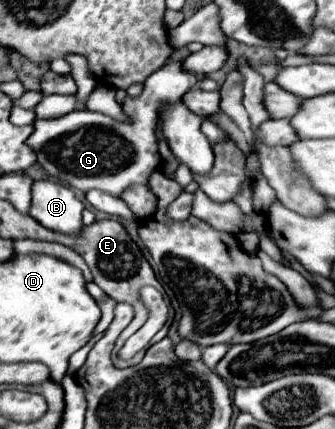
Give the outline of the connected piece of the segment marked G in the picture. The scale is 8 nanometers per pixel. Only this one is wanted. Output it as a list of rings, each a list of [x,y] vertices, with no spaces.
[[[181,62],[163,64],[145,80],[145,90],[137,100],[123,102],[123,112],[133,120],[133,124],[121,124],[111,116],[89,110],[73,110],[69,116],[61,116],[61,120],[35,120],[35,132],[29,136],[29,146],[37,152],[37,162],[53,180],[65,180],[81,192],[97,188],[119,198],[129,184],[147,184],[149,172],[161,168],[155,138],[155,124],[161,106],[165,102],[179,100],[193,86],[219,90],[217,82],[209,78],[199,82],[181,66]]]

